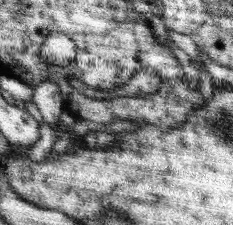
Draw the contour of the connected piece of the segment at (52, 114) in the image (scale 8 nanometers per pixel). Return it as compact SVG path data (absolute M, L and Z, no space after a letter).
M47 79L33 88L32 101L45 123L56 123L64 114L64 99L55 81Z

